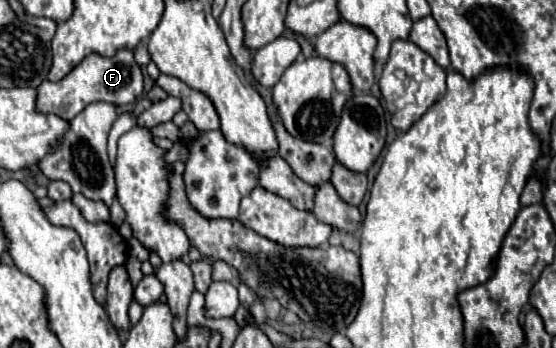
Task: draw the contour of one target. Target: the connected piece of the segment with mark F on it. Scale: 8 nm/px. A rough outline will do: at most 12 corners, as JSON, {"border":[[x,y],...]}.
{"border":[[132,49],[92,53],[38,87],[36,109],[72,121],[86,105],[134,103]]}

